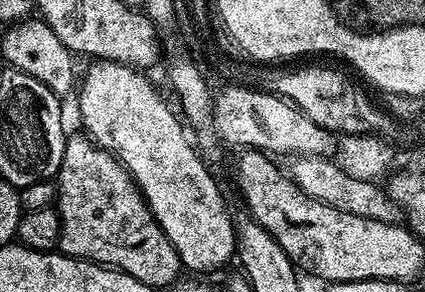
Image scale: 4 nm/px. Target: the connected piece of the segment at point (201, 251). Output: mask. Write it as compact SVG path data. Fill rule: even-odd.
M96 60L89 64L92 65L82 72L82 79L78 84L80 120L84 123L83 131L88 139L112 153L131 174L140 193L144 195L149 210L152 211L152 217L156 219L166 238L170 238L181 265L187 271L189 268L192 272L208 272L211 268L222 267L228 259L231 261L236 255L233 213L228 213L228 208L224 205L224 196L220 193L211 170L204 165L197 145L190 139L173 105L168 105L156 93L155 86L144 77L147 75L143 71L129 68L127 64L115 64L112 60Z

